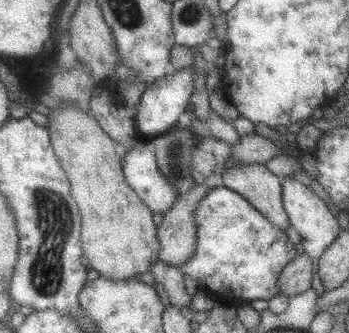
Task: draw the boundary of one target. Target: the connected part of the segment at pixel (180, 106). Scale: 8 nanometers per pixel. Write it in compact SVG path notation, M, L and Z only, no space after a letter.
M193 67L183 68L183 70L175 69L171 75L159 77L151 86L145 88L139 104L132 112L133 120L141 136L161 136L178 125L179 115L191 104L189 98L194 89L195 71Z

